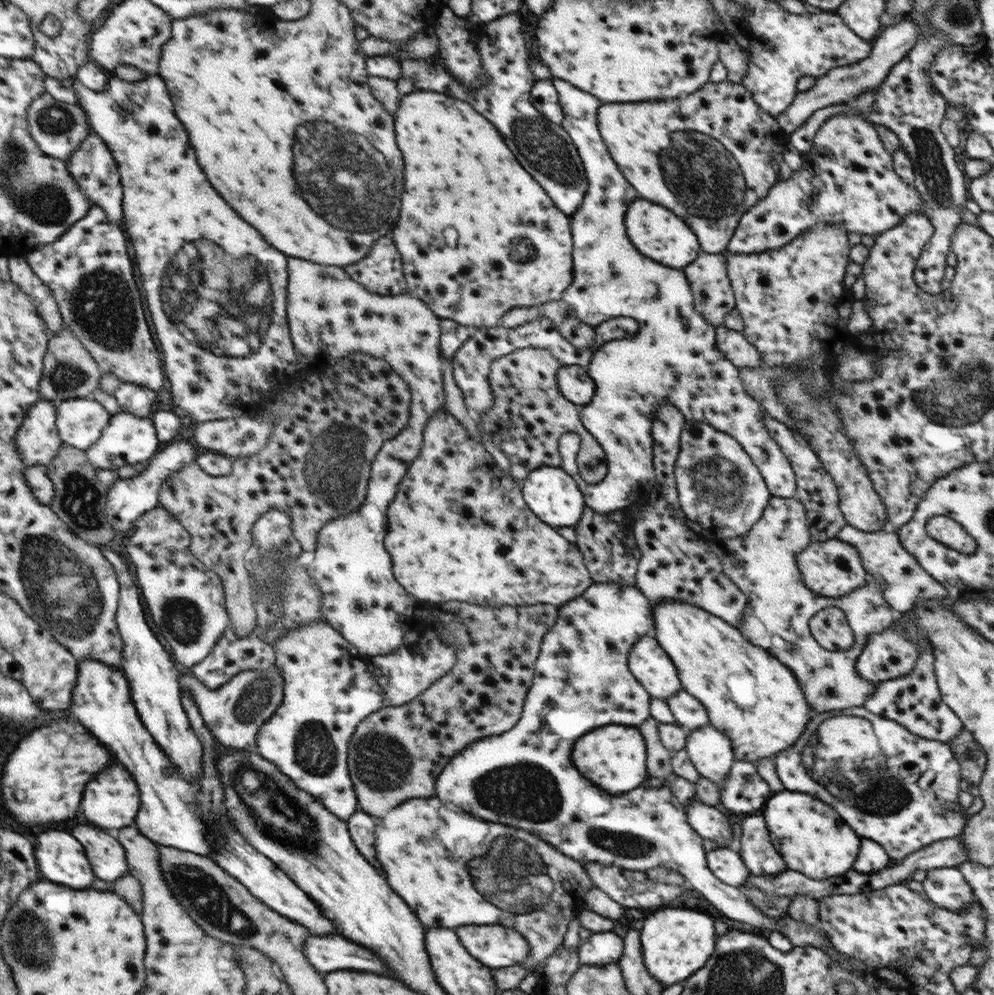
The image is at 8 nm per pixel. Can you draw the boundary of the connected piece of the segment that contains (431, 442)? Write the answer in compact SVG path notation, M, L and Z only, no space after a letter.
M438 409L429 421L426 421L424 442L418 457L412 462L398 486L398 494L388 508L388 534L384 541L386 550L392 555L393 574L406 590L418 600L425 602L460 601L480 606L510 606L550 604L560 607L573 598L580 597L586 592L586 588L592 584L591 574L584 562L584 554L579 546L570 544L566 538L562 538L549 523L542 522L537 515L530 510L529 505L522 500L522 488L516 484L510 474L506 474L496 462L492 462L492 456L484 450L480 442L476 442L468 430L446 410Z

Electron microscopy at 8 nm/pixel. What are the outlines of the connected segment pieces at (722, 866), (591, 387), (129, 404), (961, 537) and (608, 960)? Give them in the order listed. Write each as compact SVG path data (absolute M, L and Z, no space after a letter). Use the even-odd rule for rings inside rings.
M728 847L712 849L708 857L709 869L727 885L741 888L751 874L741 854Z
M563 365L557 374L557 385L570 402L578 406L593 400L596 386L588 368L578 365Z
M125 382L115 392L118 400L125 408L125 412L138 415L142 418L152 418L154 404L158 400L158 391L149 389L141 384Z
M949 516L933 517L927 525L928 534L938 542L964 553L973 553L977 542L968 534L961 524Z
M612 931L592 933L588 942L578 946L579 959L586 965L619 964L625 949L624 939Z

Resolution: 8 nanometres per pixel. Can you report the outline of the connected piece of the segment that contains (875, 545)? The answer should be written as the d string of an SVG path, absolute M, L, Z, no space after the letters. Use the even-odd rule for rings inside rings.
M847 524L837 534L836 539L850 543L859 550L862 566L868 576L874 577L883 586L883 597L897 615L915 608L915 604L921 598L943 598L949 593L942 583L936 582L922 566L919 566L913 554L905 550L896 532L867 533Z

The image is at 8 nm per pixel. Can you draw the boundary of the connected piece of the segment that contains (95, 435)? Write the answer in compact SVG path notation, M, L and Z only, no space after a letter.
M88 396L59 404L58 416L58 430L65 444L88 451L104 437L114 414L95 396Z

